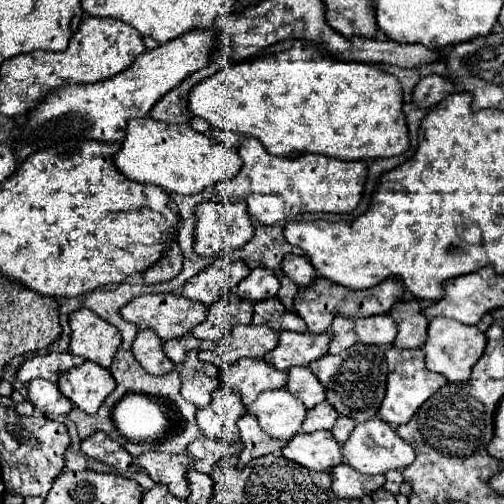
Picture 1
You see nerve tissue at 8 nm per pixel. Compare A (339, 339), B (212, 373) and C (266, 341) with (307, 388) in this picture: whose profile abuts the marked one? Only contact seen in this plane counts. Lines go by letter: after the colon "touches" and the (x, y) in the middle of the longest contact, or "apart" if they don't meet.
A: apart
B: apart
C: apart

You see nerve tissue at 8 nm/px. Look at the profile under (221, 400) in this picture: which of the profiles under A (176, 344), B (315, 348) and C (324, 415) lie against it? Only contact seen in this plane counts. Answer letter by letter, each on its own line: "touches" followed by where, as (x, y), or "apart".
A: apart
B: apart
C: apart

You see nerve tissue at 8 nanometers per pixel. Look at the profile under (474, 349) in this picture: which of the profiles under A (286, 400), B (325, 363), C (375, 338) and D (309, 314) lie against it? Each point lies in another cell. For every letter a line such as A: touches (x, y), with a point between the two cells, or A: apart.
A: apart
B: apart
C: apart
D: apart

